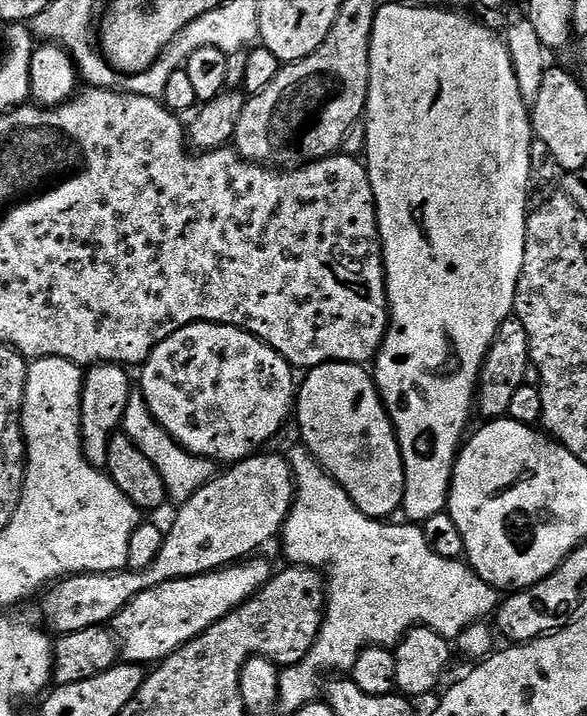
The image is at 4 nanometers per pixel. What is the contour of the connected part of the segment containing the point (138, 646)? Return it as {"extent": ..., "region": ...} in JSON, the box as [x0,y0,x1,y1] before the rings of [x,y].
{"extent":[110,558,273,666],"region":[[[248,558],[202,576],[187,576],[181,580],[167,580],[150,590],[142,590],[110,621],[116,637],[118,656],[123,663],[152,666],[174,654],[186,642],[198,638],[214,622],[226,618],[238,606],[255,596],[273,576],[271,568],[260,558]]]}

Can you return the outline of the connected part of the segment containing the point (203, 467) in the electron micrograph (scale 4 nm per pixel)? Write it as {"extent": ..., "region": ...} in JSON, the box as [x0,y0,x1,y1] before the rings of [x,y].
{"extent":[122,394,218,505],"region":[[[134,394],[129,398],[122,432],[132,439],[134,446],[138,446],[142,454],[146,454],[146,458],[150,458],[150,462],[154,462],[158,474],[162,474],[162,482],[166,482],[168,498],[173,505],[185,504],[190,497],[198,494],[198,490],[202,490],[202,486],[206,486],[206,482],[218,475],[217,461],[190,454],[174,437],[166,434],[166,430],[156,421],[154,414],[150,414],[143,395]]]}

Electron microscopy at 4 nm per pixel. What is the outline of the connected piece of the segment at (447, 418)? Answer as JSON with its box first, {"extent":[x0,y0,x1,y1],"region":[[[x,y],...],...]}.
{"extent":[362,3,532,522],"region":[[[381,3],[376,9],[370,42],[370,90],[362,120],[364,148],[368,151],[366,167],[370,186],[374,190],[388,295],[388,332],[376,354],[374,379],[380,392],[380,401],[392,420],[392,429],[396,431],[396,441],[400,444],[400,453],[404,459],[403,519],[422,522],[447,509],[452,471],[456,469],[456,457],[465,443],[469,431],[468,419],[472,412],[474,416],[474,401],[478,396],[484,359],[494,338],[500,333],[500,323],[509,319],[516,307],[516,283],[522,274],[522,258],[526,254],[526,226],[530,211],[528,183],[532,180],[532,117],[518,88],[511,56],[499,31],[496,33],[494,29],[487,28],[482,21],[467,16],[464,10]]]}

